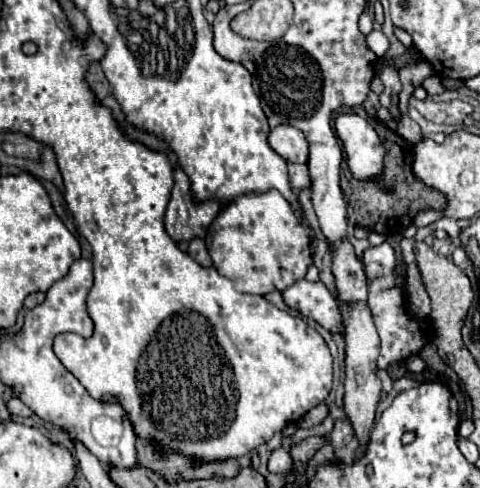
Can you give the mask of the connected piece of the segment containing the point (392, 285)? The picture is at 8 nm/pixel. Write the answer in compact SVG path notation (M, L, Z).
M387 241L377 245L377 247L369 247L363 255L363 265L365 265L367 275L371 277L369 307L371 307L371 313L373 313L377 333L381 337L381 355L377 359L377 367L387 369L389 363L399 363L401 359L409 357L411 353L417 353L423 347L425 325L409 319L409 315L403 311L401 279L395 273L395 249Z

